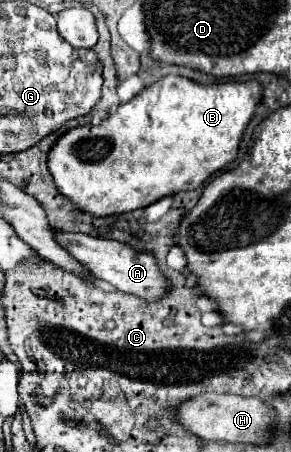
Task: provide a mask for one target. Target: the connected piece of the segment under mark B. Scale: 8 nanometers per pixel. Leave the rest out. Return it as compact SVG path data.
M164 76L144 88L130 102L122 104L120 110L108 116L102 124L76 126L68 130L52 146L48 154L48 168L60 194L70 198L78 210L92 216L110 216L146 208L168 194L198 188L216 170L234 162L242 134L260 100L262 84L258 80L198 84L184 76Z

